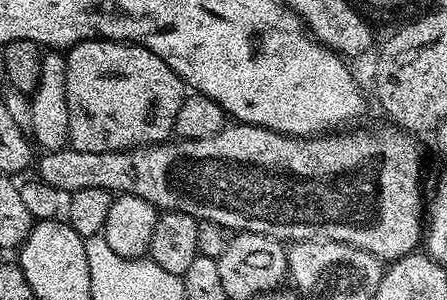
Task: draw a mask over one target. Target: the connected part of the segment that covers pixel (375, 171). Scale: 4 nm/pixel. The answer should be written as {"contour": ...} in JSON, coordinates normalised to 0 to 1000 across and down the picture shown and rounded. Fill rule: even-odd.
{"contour":[[[512,410],[506,413],[499,437],[490,437],[490,450],[472,450],[463,463],[380,463],[367,477],[345,480],[340,490],[327,493],[324,510],[306,537],[306,553],[298,563],[298,517],[302,517],[298,497],[273,497],[266,510],[179,510],[174,497],[161,490],[148,490],[141,497],[114,497],[89,513],[87,533],[81,540],[78,567],[83,563],[81,587],[101,613],[110,613],[114,623],[123,623],[139,650],[152,650],[177,637],[186,623],[230,623],[246,637],[260,637],[264,647],[275,643],[304,643],[306,653],[329,663],[353,703],[367,703],[371,710],[416,710],[427,717],[436,733],[443,737],[470,737],[472,743],[490,743],[506,770],[537,770],[541,777],[586,777],[591,787],[609,790],[613,800],[626,810],[653,810],[660,803],[756,803],[758,810],[776,810],[785,823],[803,823],[812,837],[821,837],[830,850],[852,860],[855,873],[877,877],[888,867],[890,857],[906,857],[913,843],[926,840],[944,813],[946,803],[946,670],[942,683],[942,510],[933,500],[933,483],[917,447],[886,427],[868,423],[870,430],[799,430],[792,443],[772,443],[781,437],[745,437],[734,450],[702,450],[696,457],[649,457],[642,443],[620,443],[611,430],[591,430],[577,417],[541,417],[537,410]]]}

